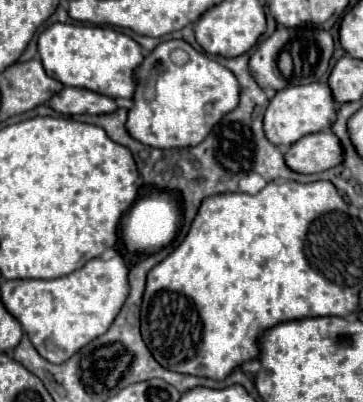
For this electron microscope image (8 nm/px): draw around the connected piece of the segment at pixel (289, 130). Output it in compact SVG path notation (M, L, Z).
M311 82L305 86L289 86L287 90L279 90L275 98L269 102L267 112L265 112L265 134L269 142L277 146L291 146L299 138L313 134L313 132L323 132L331 130L335 122L335 100L331 94L331 88L321 82Z

